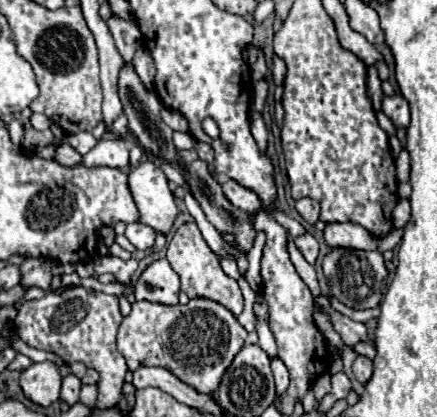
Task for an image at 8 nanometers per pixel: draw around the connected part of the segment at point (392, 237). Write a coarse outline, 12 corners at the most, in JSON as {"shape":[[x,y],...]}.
{"shape":[[392,229],[388,237],[384,237],[378,243],[378,249],[390,251],[394,249],[400,239],[404,229]]}

